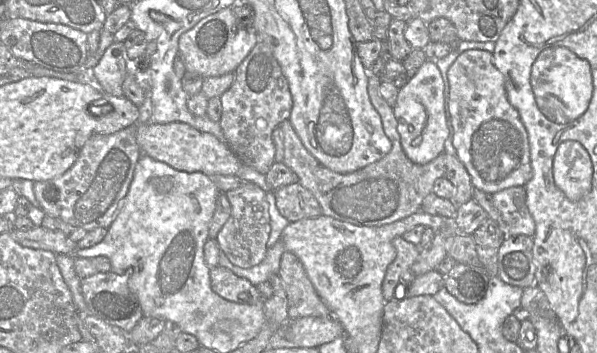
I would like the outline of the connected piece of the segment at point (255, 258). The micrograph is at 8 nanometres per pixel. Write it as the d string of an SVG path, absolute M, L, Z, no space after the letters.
M245 182L238 188L227 191L225 195L232 210L230 217L219 231L216 241L232 264L244 269L254 267L266 256L267 241L271 232L266 192L256 184Z

